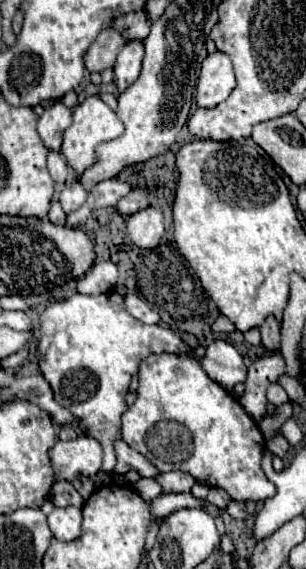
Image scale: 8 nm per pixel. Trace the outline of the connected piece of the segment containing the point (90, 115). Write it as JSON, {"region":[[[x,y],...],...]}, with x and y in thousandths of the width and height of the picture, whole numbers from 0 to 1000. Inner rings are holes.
{"region":[[[304,167],[304,170],[284,170],[271,181],[258,181],[252,188],[239,188],[239,220],[206,237],[199,269],[212,272],[219,286],[265,308],[278,297],[317,286],[317,269],[310,269],[317,255],[363,248],[395,234],[402,234],[402,220],[376,202],[376,195],[356,185],[343,185],[317,167]]]}

